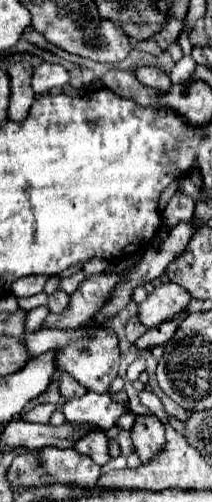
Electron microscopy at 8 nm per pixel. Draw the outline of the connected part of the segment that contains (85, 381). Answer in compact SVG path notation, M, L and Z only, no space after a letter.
M101 327L95 337L85 337L81 329L73 331L61 331L61 329L41 329L35 333L25 333L23 343L27 345L31 357L37 357L39 353L45 351L55 351L57 357L57 369L67 371L73 375L83 387L95 393L107 393L111 381L117 377L119 369L119 345L117 345L117 335L111 329Z

